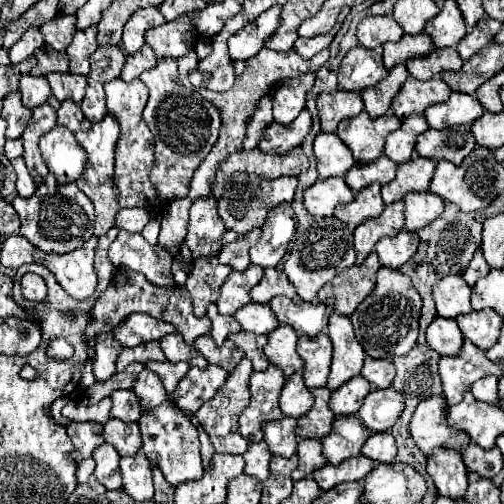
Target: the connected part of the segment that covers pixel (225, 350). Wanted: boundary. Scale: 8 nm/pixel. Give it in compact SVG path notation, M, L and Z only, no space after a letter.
M199 336L193 342L193 346L197 352L201 352L205 356L205 360L209 364L217 364L217 366L225 368L227 372L231 372L243 358L243 350L239 350L231 340L225 340L223 346L217 346L211 336Z

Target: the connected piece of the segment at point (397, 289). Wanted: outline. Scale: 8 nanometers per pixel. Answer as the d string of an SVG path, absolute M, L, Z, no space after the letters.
M381 268L377 272L377 286L369 298L365 298L351 316L355 336L361 342L363 350L371 358L391 358L407 354L419 332L419 312L421 296L415 290L411 278L399 270Z

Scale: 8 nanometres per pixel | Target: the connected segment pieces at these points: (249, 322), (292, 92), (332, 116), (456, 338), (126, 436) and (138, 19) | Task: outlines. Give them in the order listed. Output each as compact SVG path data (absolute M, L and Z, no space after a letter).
M249 302L247 306L243 306L235 312L235 318L243 326L243 330L247 330L251 334L265 334L267 336L279 326L279 320L275 318L269 304Z
M305 74L299 80L281 84L273 90L271 100L273 100L275 122L291 124L299 116L299 112L305 108L305 98L313 82L315 82L315 74Z
M337 90L333 94L319 94L317 110L321 118L321 130L335 132L341 120L357 116L363 110L363 102L357 92Z
M437 316L427 328L427 344L443 356L455 356L463 348L463 334L455 320Z
M109 418L103 430L103 438L107 444L117 448L119 456L135 456L141 448L141 434L137 422L121 422Z
M153 6L149 8L143 8L143 10L137 10L125 24L125 30L123 30L123 48L127 54L135 54L143 44L143 34L145 30L153 28L153 26L161 26L165 24L165 18L161 16L161 12Z

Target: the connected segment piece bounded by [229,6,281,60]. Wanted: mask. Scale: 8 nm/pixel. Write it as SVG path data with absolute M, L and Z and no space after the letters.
M279 6L265 10L255 22L251 22L243 30L235 32L229 38L231 60L247 60L247 58L255 56L263 48L263 40L269 38L275 32L275 28L279 26L279 14L281 14Z

